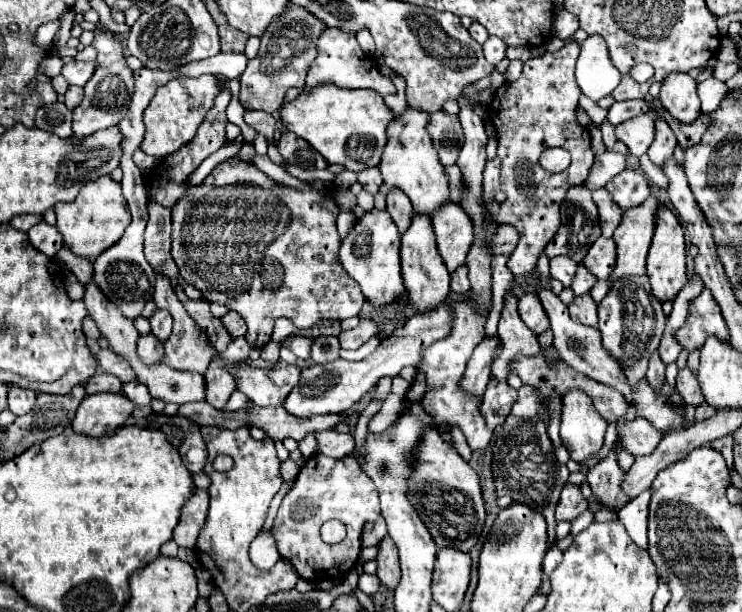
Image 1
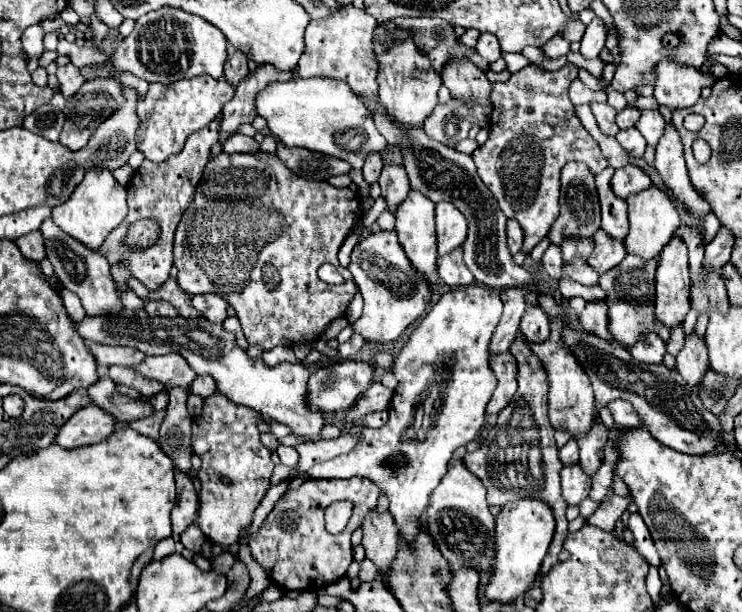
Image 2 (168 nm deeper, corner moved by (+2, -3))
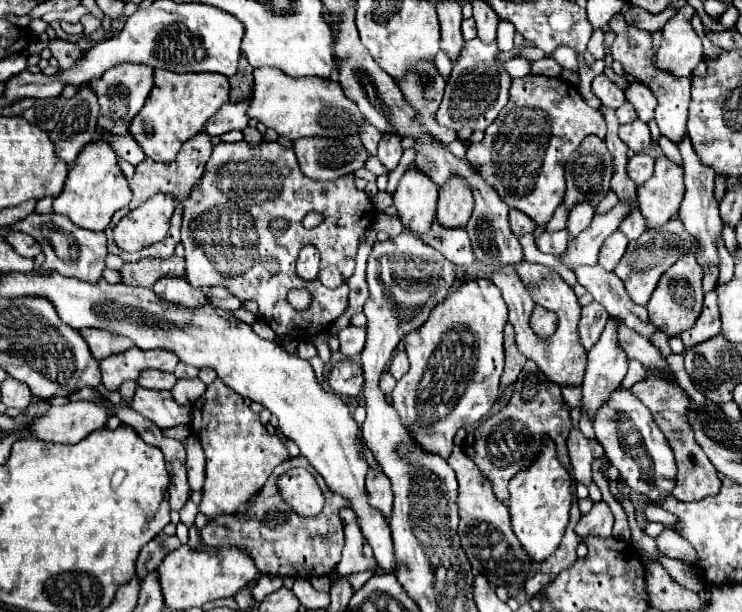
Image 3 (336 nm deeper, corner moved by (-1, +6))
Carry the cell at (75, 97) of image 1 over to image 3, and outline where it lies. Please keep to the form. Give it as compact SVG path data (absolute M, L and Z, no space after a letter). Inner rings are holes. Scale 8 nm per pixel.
M58 37L50 41L50 49L52 49L52 55L58 59L60 69L70 69L72 65L76 65L76 59L84 53L84 49L78 47L76 43L68 39L58 39Z

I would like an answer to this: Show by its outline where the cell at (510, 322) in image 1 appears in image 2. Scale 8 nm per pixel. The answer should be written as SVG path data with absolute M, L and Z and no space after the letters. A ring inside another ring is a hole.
M517 336L517 340L513 342L513 356L517 358L519 364L519 388L513 396L513 400L509 402L507 408L503 408L497 416L497 424L489 430L487 438L483 440L483 444L473 450L467 452L463 462L469 468L469 472L473 472L487 488L487 502L489 504L497 504L503 506L507 502L525 498L525 496L541 496L541 500L549 500L549 506L553 508L555 520L557 520L557 532L553 538L553 544L549 546L549 552L541 564L541 576L547 574L555 564L559 564L559 552L563 548L563 542L569 534L567 526L567 518L565 518L565 510L567 504L561 496L561 478L559 472L563 468L561 460L559 460L559 450L553 438L553 426L547 418L547 404L545 404L545 392L549 388L549 382L545 380L545 372L541 372L541 368L537 368L537 360L533 360L533 356L529 356L529 352L525 352L525 348L521 348L521 336Z

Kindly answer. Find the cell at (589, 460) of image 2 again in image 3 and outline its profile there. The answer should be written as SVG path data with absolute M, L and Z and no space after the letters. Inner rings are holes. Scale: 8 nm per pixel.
M610 319L600 339L588 351L588 369L582 383L580 409L592 417L600 403L608 403L608 395L622 383L628 369L626 353L616 341L616 323Z

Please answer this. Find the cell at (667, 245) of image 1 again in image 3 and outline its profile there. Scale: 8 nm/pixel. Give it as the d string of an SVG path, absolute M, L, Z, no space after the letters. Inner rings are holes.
M692 253L680 257L662 277L660 283L656 287L656 291L652 293L650 301L648 301L648 315L650 321L664 331L668 337L672 335L680 335L682 331L686 331L688 327L692 327L692 323L696 321L696 317L700 315L702 309L702 269L696 263L696 257Z

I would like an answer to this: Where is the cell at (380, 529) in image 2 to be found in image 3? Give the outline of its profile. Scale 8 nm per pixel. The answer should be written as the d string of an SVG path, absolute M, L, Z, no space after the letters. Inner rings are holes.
M370 469L366 475L366 491L368 491L368 503L372 505L372 509L380 511L384 519L390 519L394 495L392 495L388 477L382 471Z

